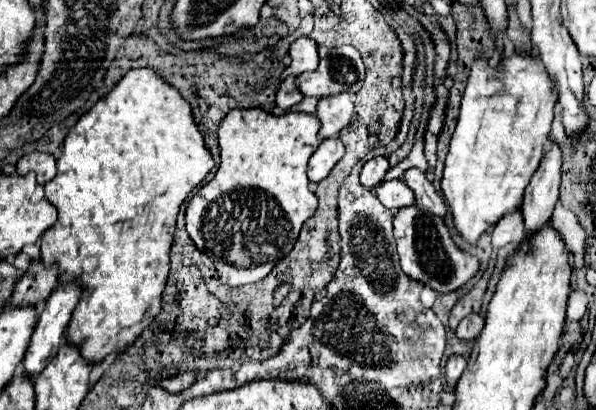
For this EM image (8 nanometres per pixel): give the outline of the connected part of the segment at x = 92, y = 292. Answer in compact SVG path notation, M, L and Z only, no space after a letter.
M135 68L135 70L127 72L123 76L123 80L119 80L119 84L115 84L115 88L111 88L111 92L107 96L103 96L87 114L83 114L79 118L79 122L67 132L65 142L63 142L63 154L57 160L57 174L51 182L45 184L45 198L57 208L59 218L43 234L41 258L43 258L43 264L57 264L59 266L59 280L61 282L79 280L83 286L81 300L79 300L77 308L73 310L73 318L67 326L67 342L77 346L87 360L93 360L93 362L99 360L101 362L107 354L111 354L115 350L123 352L143 332L143 328L147 328L151 324L151 320L159 314L161 292L165 288L167 274L169 274L169 248L173 242L177 212L179 212L183 200L191 194L191 190L209 174L213 164L215 164L213 156L205 146L205 140L203 140L203 136L195 124L195 118L191 116L191 106L187 104L187 100L183 100L183 96L179 96L179 92L175 92L175 88L171 88L167 84L167 80L163 80L163 76L159 76L159 72L155 72L155 68Z

